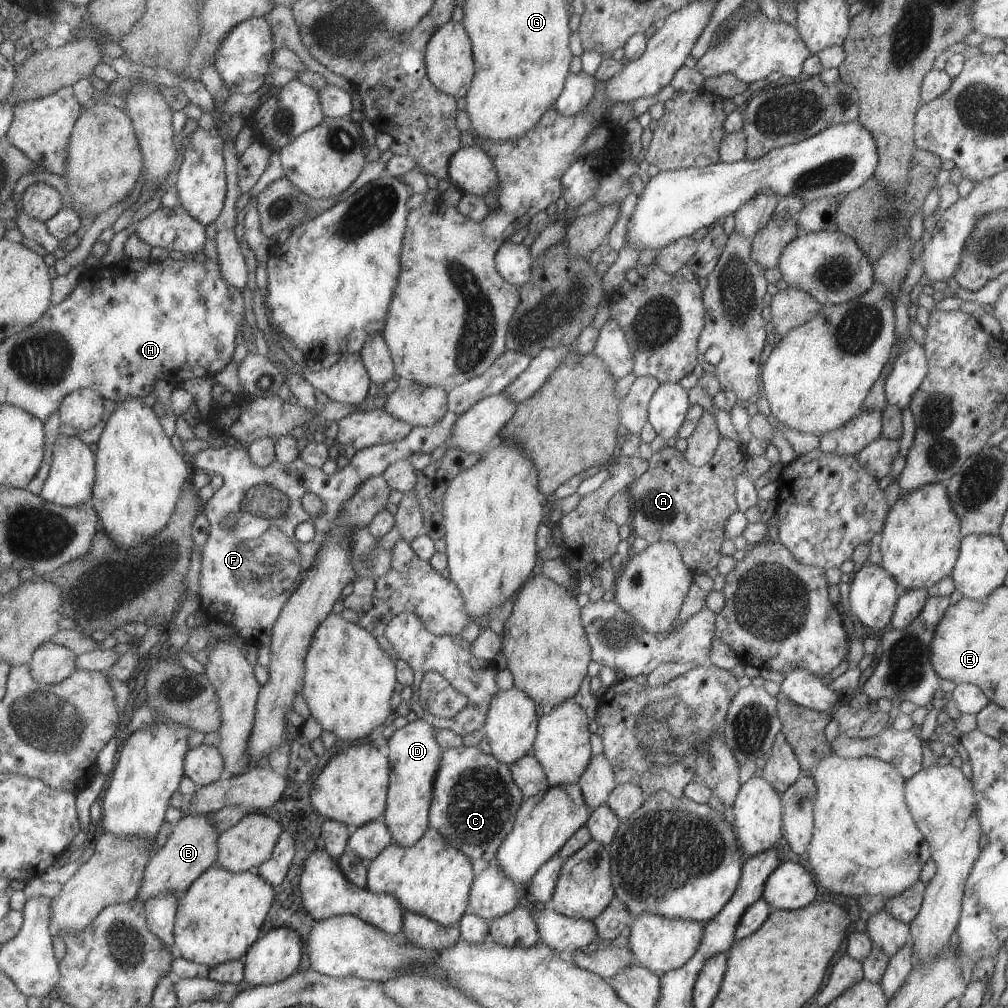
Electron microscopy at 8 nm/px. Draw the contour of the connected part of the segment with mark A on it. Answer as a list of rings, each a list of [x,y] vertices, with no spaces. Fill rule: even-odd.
[[[720,437],[718,446],[712,458],[702,466],[692,466],[676,447],[664,447],[653,452],[649,458],[648,470],[630,483],[628,489],[632,495],[630,528],[633,537],[641,536],[649,544],[668,541],[673,542],[680,550],[686,566],[696,573],[707,573],[718,566],[718,560],[723,556],[720,552],[725,538],[725,522],[733,512],[739,510],[736,499],[736,477],[746,475],[748,454],[744,453],[744,444],[739,445],[729,437]]]

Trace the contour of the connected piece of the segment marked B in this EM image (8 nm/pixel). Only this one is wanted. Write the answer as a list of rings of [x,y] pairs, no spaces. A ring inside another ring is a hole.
[[[185,814],[173,827],[164,846],[155,850],[144,869],[142,884],[137,892],[143,903],[161,893],[174,893],[180,896],[209,867],[217,862],[219,834],[206,815]]]

